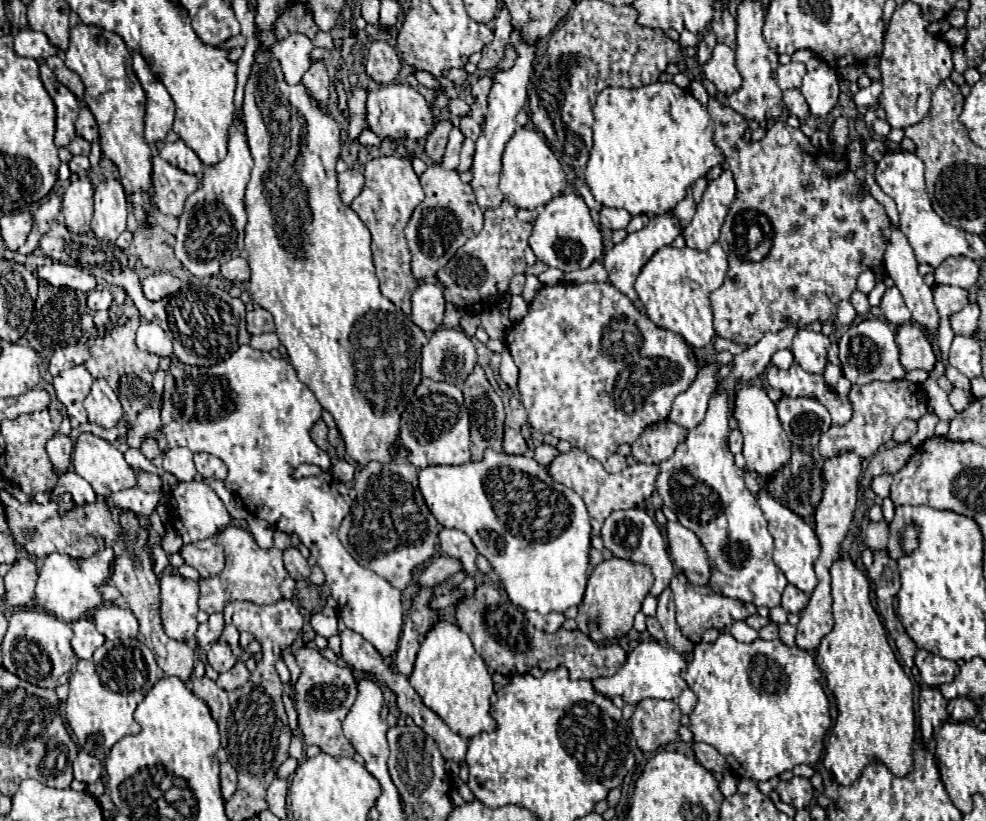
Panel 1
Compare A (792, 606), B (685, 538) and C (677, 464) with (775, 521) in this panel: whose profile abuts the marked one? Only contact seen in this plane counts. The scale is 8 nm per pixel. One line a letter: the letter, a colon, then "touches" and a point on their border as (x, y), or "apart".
A: touches (799, 589)
B: apart
C: touches (772, 539)

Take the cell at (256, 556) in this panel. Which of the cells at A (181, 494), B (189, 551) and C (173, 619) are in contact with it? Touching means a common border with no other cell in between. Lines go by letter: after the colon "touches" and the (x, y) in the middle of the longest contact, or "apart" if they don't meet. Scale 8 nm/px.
A: touches (224, 528)
B: touches (213, 575)
C: touches (199, 594)

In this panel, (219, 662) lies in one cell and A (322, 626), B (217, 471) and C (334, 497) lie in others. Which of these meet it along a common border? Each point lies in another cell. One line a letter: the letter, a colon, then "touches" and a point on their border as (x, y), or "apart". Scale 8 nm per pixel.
A: apart
B: apart
C: apart

